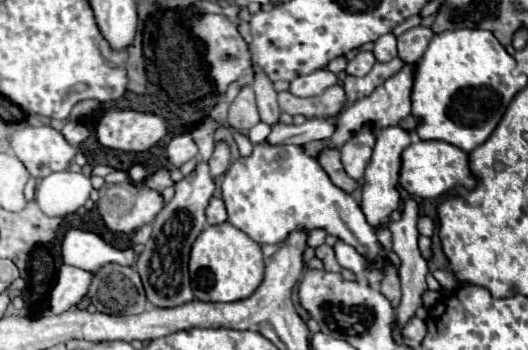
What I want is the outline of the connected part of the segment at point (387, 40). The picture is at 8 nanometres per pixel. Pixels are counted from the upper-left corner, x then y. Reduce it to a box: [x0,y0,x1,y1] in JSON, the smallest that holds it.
[372,33,396,63]

